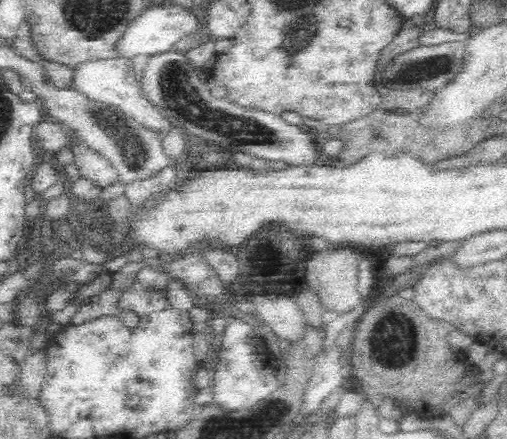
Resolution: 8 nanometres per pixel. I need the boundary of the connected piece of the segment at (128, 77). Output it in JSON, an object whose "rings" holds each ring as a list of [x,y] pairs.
{"rings":[[[120,57],[118,59],[93,60],[75,68],[73,88],[88,98],[109,105],[119,107],[134,121],[146,129],[156,133],[168,134],[172,130],[183,130],[179,124],[166,118],[161,109],[157,108],[138,86],[134,77],[134,57]]]}

